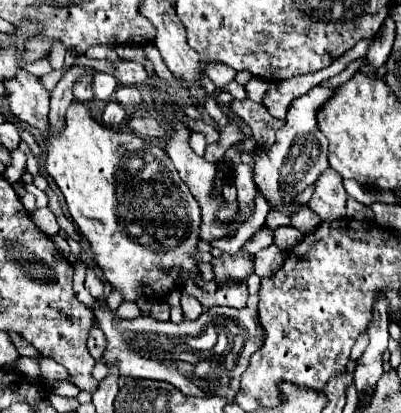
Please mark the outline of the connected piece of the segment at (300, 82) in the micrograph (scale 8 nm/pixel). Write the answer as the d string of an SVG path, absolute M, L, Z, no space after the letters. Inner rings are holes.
M363 39L359 41L359 45L351 51L347 51L347 55L335 59L335 63L331 63L327 69L323 71L317 71L317 73L307 73L307 75L295 75L291 79L283 79L283 81L277 81L269 87L267 91L267 99L263 101L263 105L269 109L269 113L275 117L275 119L281 119L285 121L285 115L287 115L287 109L291 105L293 99L305 95L311 87L319 85L321 81L333 77L333 75L339 75L351 61L355 59L361 59L363 55L367 55L369 51L369 45L371 45L371 39Z

